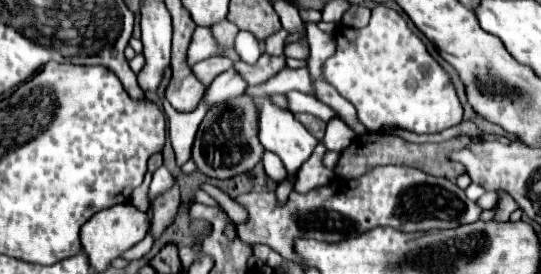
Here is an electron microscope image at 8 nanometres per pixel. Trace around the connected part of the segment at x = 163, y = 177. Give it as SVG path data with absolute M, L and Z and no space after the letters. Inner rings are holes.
M160 166L156 172L154 172L154 176L152 176L152 184L150 184L150 190L148 190L148 198L150 198L150 208L148 208L148 220L150 220L150 224L152 224L152 216L154 216L154 208L152 208L152 202L160 196L160 194L164 194L164 192L168 192L172 186L174 186L174 176L172 176L172 172L166 168L166 166Z

